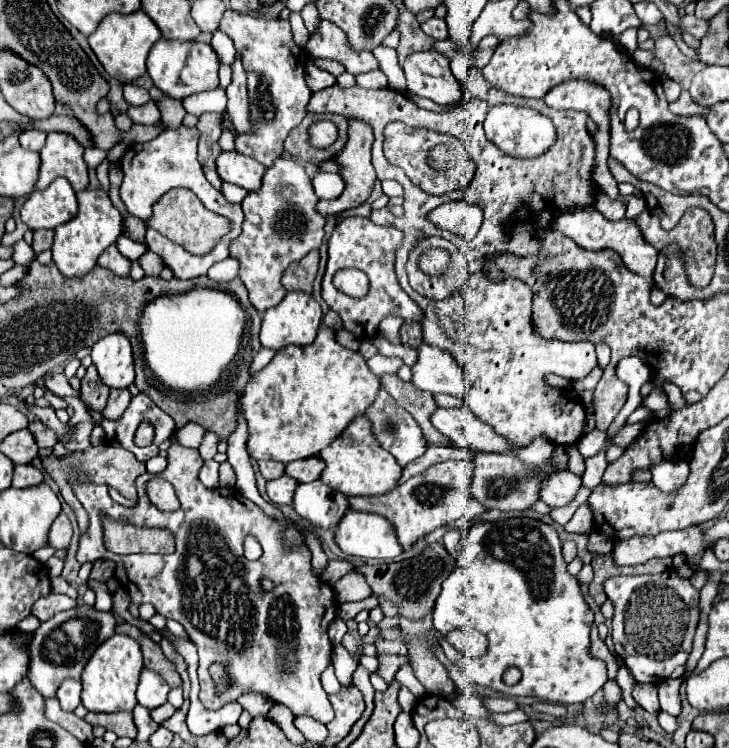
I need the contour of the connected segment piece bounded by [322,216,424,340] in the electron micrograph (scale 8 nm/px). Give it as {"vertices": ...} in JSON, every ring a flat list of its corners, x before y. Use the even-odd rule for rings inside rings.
{"vertices":[[348,216,342,222,336,224,330,240,328,240,328,266,322,280,322,298,330,306,330,310,338,312,344,330,354,334,360,340,374,338,378,334,378,326,386,316,398,316,408,322,422,324,424,312,412,302,412,298,400,288,396,280,396,248,400,248,404,240,404,234,398,228,392,226,376,226,370,222,370,218,362,216],[342,268,360,268,370,278,370,292,362,300,354,300,338,290,334,290,332,276]]}

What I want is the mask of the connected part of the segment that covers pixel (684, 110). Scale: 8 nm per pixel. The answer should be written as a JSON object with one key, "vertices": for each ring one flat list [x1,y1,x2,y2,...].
{"vertices":[[682,92,680,98,670,104,670,110,674,114,680,114,680,116,694,116,694,114,704,114,706,112,706,108,702,108,700,104,696,104,690,98,690,94,686,94,686,92]]}

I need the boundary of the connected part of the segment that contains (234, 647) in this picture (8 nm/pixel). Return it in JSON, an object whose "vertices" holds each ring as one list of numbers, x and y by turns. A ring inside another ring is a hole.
{"vertices":[[176,434,170,436,170,448,168,448,168,466,164,472,156,474,156,478,168,480,176,496,180,500,180,510,178,512,160,512,148,498,146,494,146,482,152,480,152,474,142,474,136,482,138,486,138,504,134,508,126,508,118,502,114,502,108,494,108,486,78,486,76,496,82,502,84,510,90,516,88,530,80,536,80,548,76,554,76,560,80,564,84,562,94,562,94,560,112,560,116,562,116,580,130,592,132,602,136,606,140,604,152,604,158,614,162,614,168,620,176,620,184,626,186,634,198,648,200,656,200,668,198,668,198,678,200,678,200,700,206,708,218,710,222,704,236,700,244,692,264,692,268,694,274,702,280,702,288,706,294,716,304,714,312,716,320,722,330,722,334,718,332,704,328,700,326,690,320,684,320,674,330,662,330,640,326,636,328,624,336,618,334,614,334,598,332,594,326,594,324,584,314,576,312,566,310,566,310,550,308,548,298,548,296,552,284,552,282,548,282,538,280,538,280,524,276,520,270,520,256,504,240,496,234,488,218,488,218,490,208,490,202,486,198,480,200,472,200,462,202,456,196,448,186,448,180,446,176,440],[108,516,116,522,122,524,132,524,132,526,158,526,158,528,168,528,176,536,176,552,174,554,128,554,120,556,110,550,106,550,104,544,104,528,102,528,102,518],[254,536,260,546,262,546,262,556,258,560,246,560,244,558,244,538],[210,664,222,664,228,672,230,686,224,688,222,692,216,692,216,684,208,674]]}

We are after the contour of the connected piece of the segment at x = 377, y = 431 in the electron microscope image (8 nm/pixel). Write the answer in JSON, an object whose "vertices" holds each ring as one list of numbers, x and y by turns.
{"vertices":[[384,388,378,390,378,396,366,410,366,416,380,446,388,450,402,468,426,452,428,444,420,426,404,408,392,400,392,396,388,396,388,392,384,392]]}

